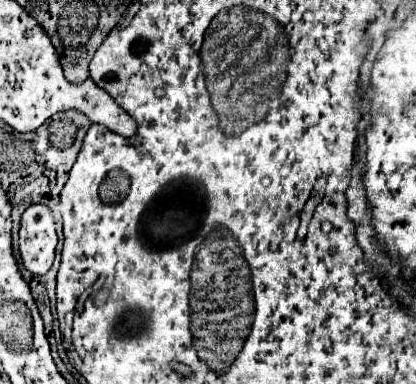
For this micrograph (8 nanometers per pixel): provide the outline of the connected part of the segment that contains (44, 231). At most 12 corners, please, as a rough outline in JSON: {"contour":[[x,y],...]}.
{"contour":[[31,205],[19,227],[19,255],[31,275],[55,257],[55,223]]}

